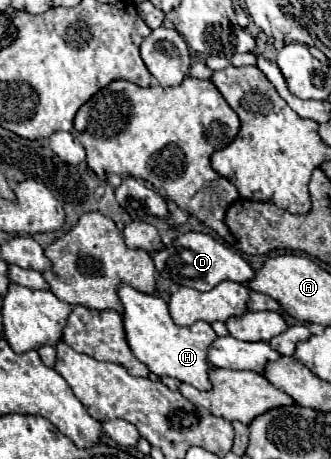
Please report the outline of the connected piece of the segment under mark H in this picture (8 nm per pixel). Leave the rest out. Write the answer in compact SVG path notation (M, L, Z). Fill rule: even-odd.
M126 284L120 286L118 294L124 304L124 328L134 356L144 362L156 376L172 376L180 382L192 384L198 390L210 390L208 374L212 364L208 362L208 348L218 338L212 326L200 320L188 328L180 328L174 324L168 312L168 304L162 298L154 294L142 294Z

